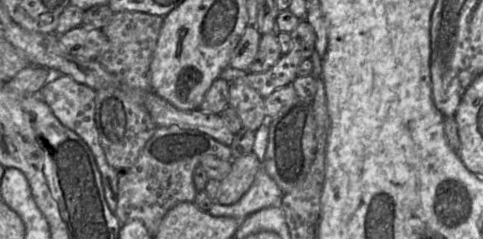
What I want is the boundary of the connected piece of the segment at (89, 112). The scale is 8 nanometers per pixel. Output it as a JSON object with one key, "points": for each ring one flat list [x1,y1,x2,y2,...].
{"points":[[52,74,50,79,39,91,39,95,60,123,78,134,90,148,101,174,105,199,110,210,116,214,118,201,118,171,108,164,100,143,95,122,96,91,88,86,77,83,69,76]]}

